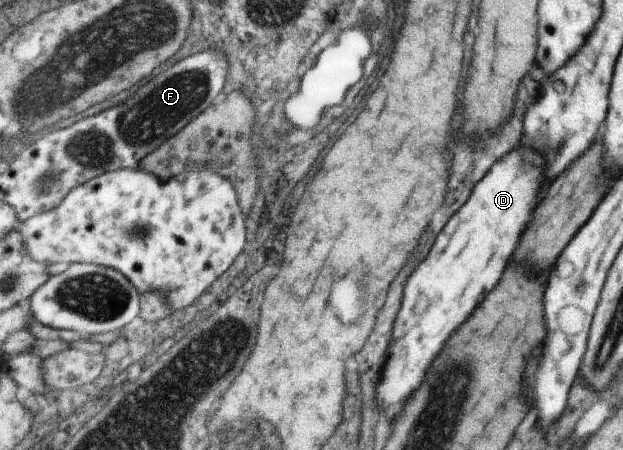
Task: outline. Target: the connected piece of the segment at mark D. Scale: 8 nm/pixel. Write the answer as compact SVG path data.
M518 146L492 166L492 174L488 174L480 186L472 188L466 204L444 224L428 256L416 266L404 286L402 308L396 314L387 359L375 388L377 403L384 410L397 410L410 398L444 340L482 300L482 292L494 288L530 220L542 186L542 156L526 146Z

